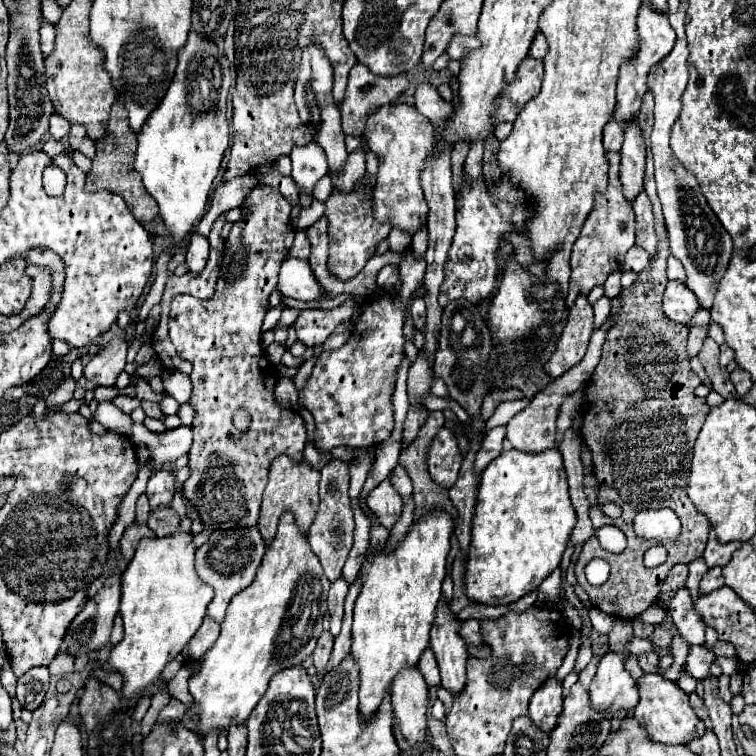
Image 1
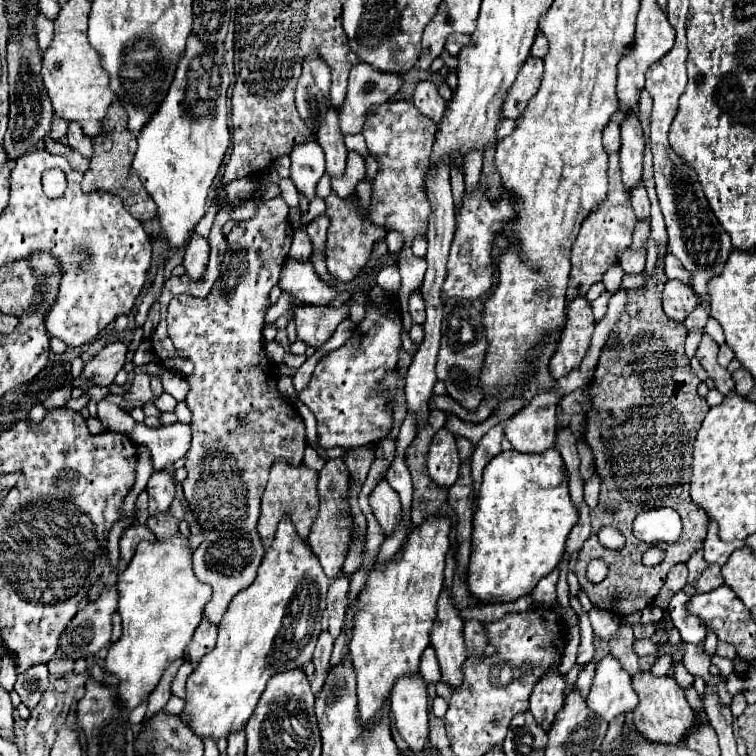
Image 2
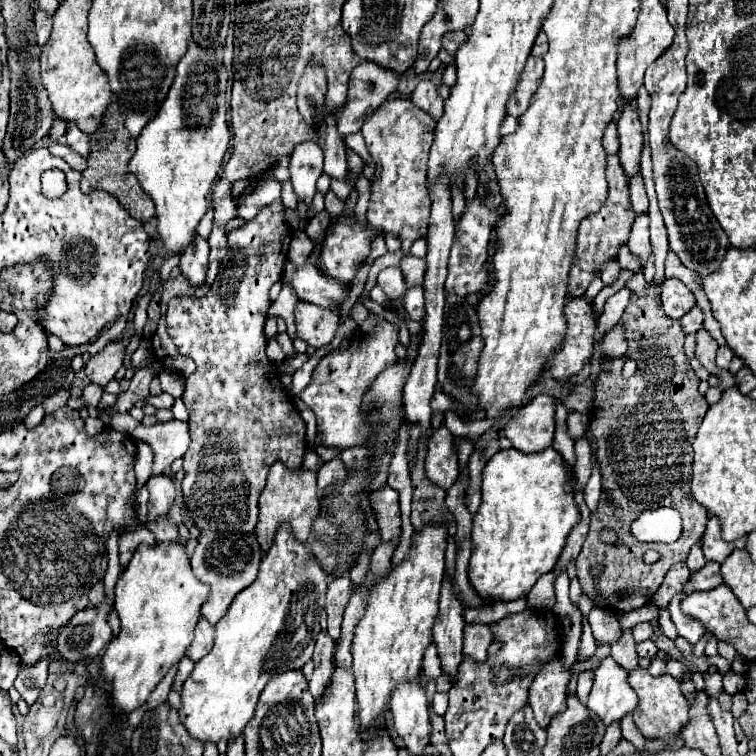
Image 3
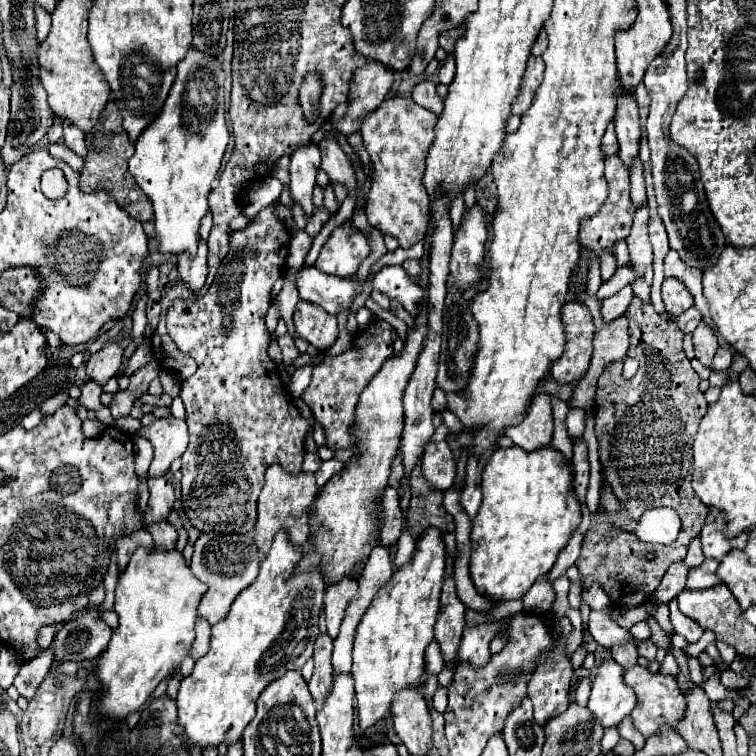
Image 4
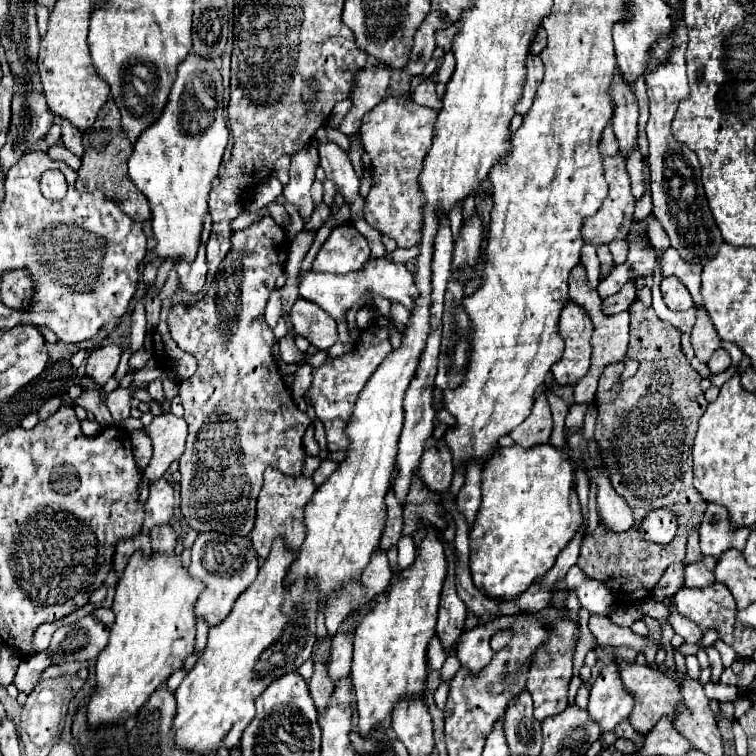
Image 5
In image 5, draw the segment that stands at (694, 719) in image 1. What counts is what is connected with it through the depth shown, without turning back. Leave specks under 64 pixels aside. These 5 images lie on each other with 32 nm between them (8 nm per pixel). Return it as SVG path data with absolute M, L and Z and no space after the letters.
M616 662L616 664L618 664L618 674L620 674L624 688L634 698L634 710L628 720L640 734L648 734L654 728L654 724L660 720L660 716L664 716L664 714L674 716L674 708L680 704L678 682L670 680L658 668L652 668L648 664L646 666L640 666L634 662Z

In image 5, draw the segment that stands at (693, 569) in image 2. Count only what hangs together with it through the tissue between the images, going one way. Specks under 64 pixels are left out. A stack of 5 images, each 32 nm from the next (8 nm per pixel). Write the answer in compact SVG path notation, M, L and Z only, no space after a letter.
M690 528L688 532L688 544L686 544L686 560L684 562L694 562L696 558L700 558L700 546L698 546L698 530Z

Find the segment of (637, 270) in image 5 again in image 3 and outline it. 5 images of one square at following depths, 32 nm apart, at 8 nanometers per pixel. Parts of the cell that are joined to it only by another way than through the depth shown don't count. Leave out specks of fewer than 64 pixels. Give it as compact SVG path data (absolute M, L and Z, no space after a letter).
M638 214L636 220L634 220L634 226L632 226L632 234L630 234L630 240L628 240L628 248L630 252L638 258L642 270L652 254L652 246L650 246L649 236L649 216L648 214Z

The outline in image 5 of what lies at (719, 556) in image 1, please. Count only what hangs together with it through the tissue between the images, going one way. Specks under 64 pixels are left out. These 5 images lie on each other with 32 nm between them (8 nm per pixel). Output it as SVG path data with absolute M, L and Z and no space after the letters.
M708 502L708 508L704 512L698 532L700 532L702 554L718 558L724 550L730 550L730 548L744 550L752 528L750 526L732 528L730 514L728 514L726 506Z

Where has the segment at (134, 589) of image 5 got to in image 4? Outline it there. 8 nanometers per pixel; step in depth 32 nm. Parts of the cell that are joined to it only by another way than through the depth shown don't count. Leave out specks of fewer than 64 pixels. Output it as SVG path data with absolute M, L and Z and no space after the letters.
M136 550L132 554L126 570L118 578L114 612L118 614L118 626L112 632L108 648L98 658L98 680L102 684L100 696L90 706L90 720L100 718L118 718L124 720L128 714L136 712L154 688L172 672L180 668L180 662L190 654L194 642L194 622L196 606L208 586L192 576L190 568L184 564L184 558L176 550Z

